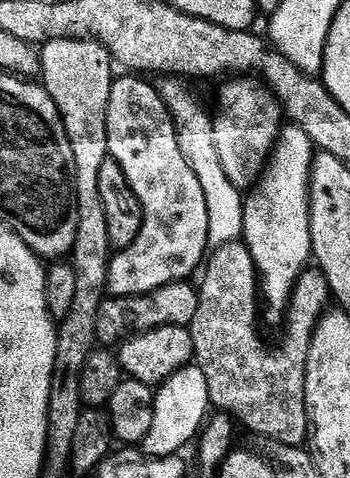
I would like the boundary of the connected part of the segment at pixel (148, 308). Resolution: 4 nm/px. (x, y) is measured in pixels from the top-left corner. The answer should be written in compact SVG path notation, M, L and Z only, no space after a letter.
M188 280L176 281L150 293L134 297L106 296L100 302L95 315L94 330L97 333L98 342L105 347L117 347L128 341L129 338L152 329L168 325L188 326L197 310L197 289L189 284Z

